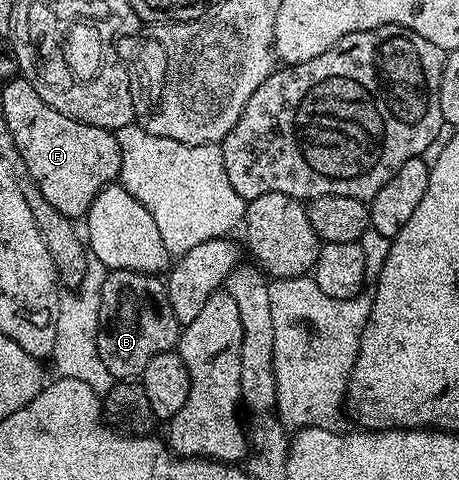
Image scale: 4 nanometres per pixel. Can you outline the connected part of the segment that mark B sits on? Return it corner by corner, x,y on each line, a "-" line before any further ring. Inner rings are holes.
113,270
106,275
100,292
99,335
96,344
101,360
115,380
138,379
153,356
174,351
178,347
180,333
181,323
177,316
173,316
167,283
162,277
132,270

